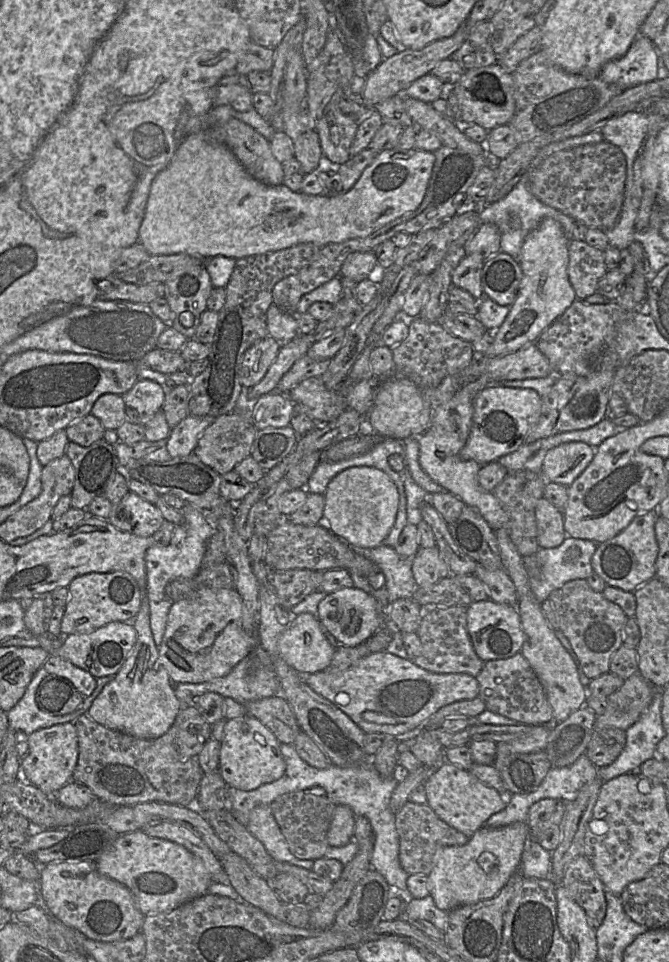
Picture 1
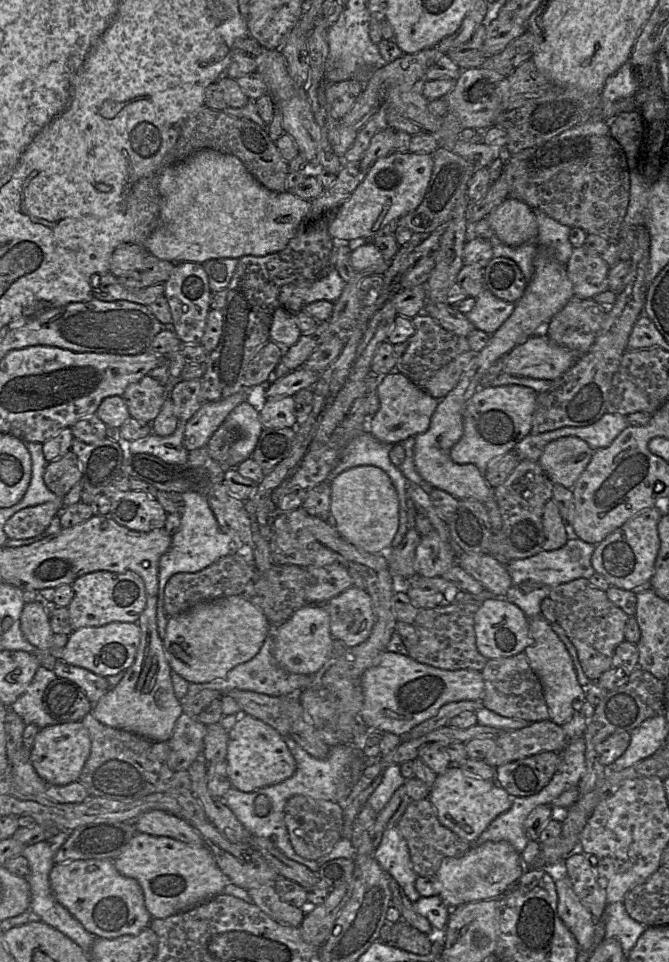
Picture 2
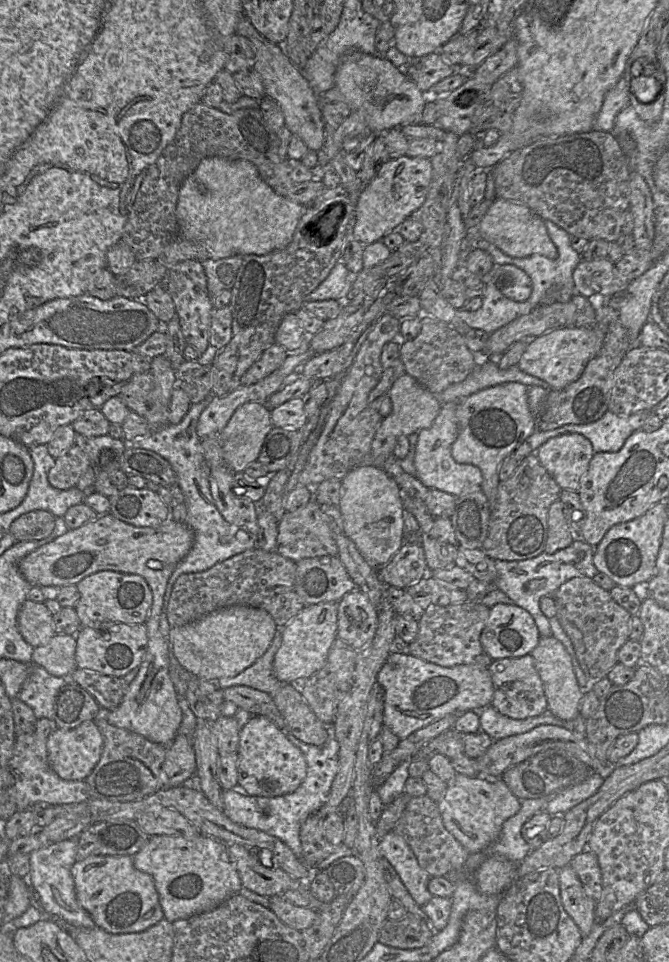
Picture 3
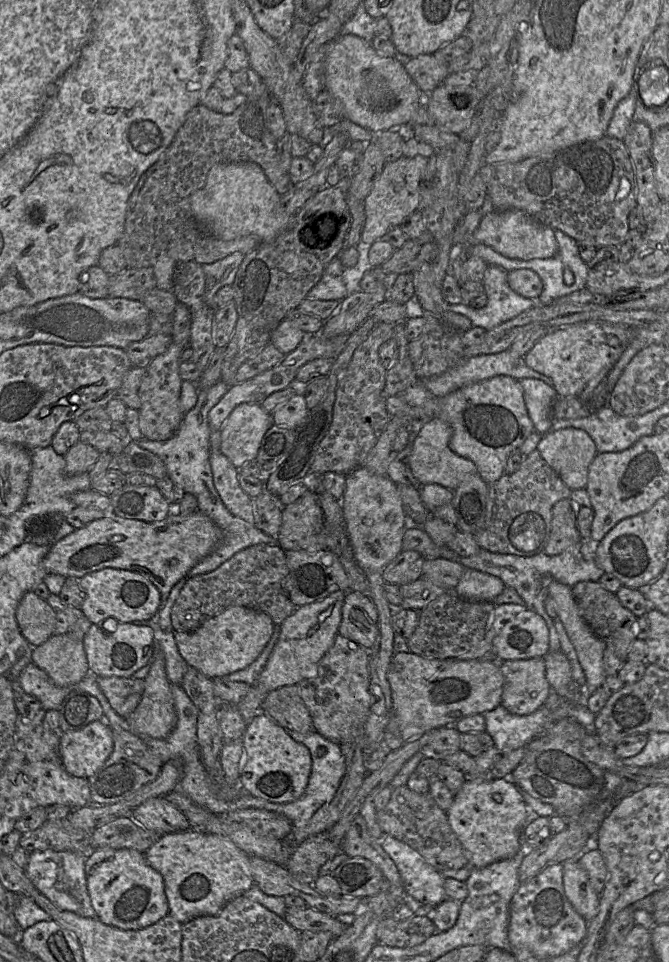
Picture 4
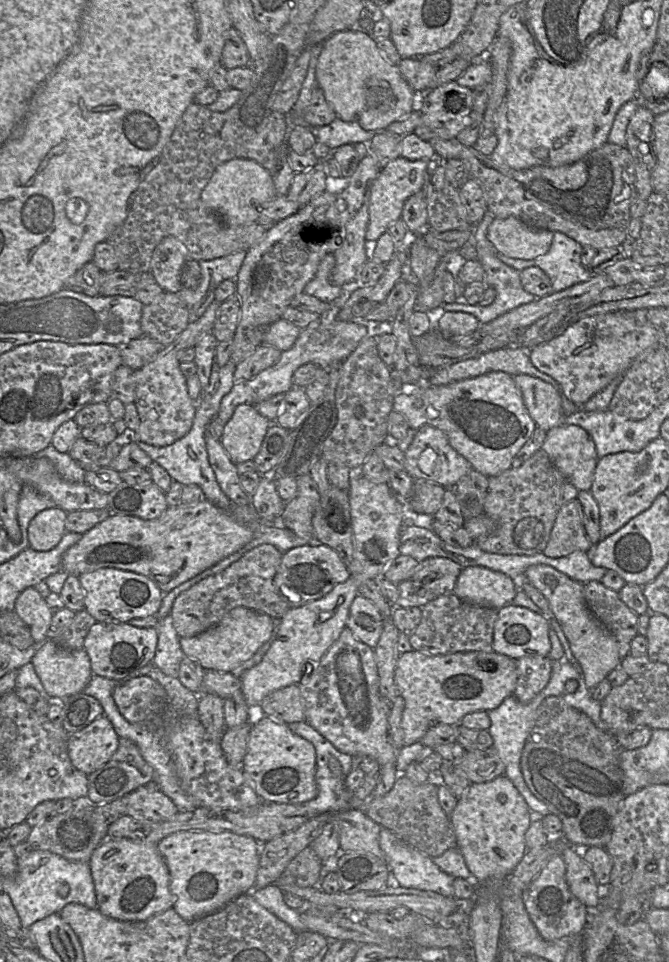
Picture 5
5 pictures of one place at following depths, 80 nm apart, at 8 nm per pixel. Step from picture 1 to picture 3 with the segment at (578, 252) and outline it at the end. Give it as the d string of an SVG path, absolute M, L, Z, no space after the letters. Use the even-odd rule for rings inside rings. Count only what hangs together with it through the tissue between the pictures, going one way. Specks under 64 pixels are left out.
M608 258L582 259L573 271L575 293L588 298L607 298L625 292L630 283L618 275L615 264Z

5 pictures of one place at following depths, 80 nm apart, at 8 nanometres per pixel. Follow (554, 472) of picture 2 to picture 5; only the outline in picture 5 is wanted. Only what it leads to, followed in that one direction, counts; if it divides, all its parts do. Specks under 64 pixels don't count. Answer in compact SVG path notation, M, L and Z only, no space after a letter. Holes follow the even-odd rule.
M577 425L554 427L547 432L541 449L579 491L591 489L598 456L595 443L586 430Z

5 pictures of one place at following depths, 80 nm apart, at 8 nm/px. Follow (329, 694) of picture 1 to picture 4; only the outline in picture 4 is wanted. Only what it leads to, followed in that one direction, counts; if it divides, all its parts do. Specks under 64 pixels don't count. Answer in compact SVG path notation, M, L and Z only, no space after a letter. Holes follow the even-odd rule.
M395 653L389 665L387 679L391 687L392 713L399 723L401 738L404 742L412 736L432 731L442 726L454 726L462 717L470 714L483 714L501 704L503 675L500 661L494 660L459 660L424 658L414 653Z

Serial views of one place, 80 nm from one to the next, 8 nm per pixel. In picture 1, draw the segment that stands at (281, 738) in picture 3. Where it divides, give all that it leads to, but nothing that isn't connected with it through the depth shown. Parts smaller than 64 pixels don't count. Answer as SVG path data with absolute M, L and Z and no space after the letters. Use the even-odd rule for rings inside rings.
M250 715L227 720L221 741L218 772L228 786L244 791L255 790L278 780L285 773L286 764L280 746L275 735Z

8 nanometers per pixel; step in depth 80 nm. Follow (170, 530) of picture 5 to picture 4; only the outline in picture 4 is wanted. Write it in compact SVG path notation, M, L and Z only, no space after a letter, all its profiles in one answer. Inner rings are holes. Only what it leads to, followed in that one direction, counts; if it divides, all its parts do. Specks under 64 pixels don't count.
M196 510L187 515L169 514L165 519L154 522L127 519L106 512L106 516L94 520L85 527L75 529L51 546L43 560L48 574L59 574L77 579L88 573L104 568L123 569L138 573L149 580L158 589L161 596L161 608L172 587L218 545L221 531L206 515Z

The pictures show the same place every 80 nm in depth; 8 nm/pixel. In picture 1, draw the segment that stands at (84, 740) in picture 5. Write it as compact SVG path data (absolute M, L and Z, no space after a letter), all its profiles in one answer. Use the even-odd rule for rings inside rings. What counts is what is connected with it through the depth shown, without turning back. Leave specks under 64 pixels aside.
M74 722L42 728L28 736L28 751L20 760L21 776L45 794L53 796L72 780L77 759L78 738Z

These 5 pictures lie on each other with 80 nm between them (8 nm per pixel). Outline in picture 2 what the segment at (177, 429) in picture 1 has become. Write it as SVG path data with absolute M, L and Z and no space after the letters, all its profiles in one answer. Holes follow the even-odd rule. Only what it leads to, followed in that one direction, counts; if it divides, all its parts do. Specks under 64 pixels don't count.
M248 388L217 402L204 402L186 423L183 444L188 451L205 447L231 411L246 401Z

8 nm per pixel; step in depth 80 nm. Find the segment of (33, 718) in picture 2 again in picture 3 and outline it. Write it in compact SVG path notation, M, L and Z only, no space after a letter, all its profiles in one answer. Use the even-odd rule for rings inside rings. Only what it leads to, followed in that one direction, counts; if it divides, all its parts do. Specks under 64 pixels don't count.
M32 663L17 697L32 708L37 719L54 721L55 697L67 679L53 676L43 667Z

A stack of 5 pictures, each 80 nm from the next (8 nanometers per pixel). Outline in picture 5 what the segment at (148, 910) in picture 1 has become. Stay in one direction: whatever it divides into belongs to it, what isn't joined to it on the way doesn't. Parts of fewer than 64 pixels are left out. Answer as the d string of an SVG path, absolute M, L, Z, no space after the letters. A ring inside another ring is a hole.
M178 831L158 842L157 849L169 870L170 891L175 896L173 908L187 922L218 911L237 896L252 891L255 886L261 845L250 836L231 831Z

